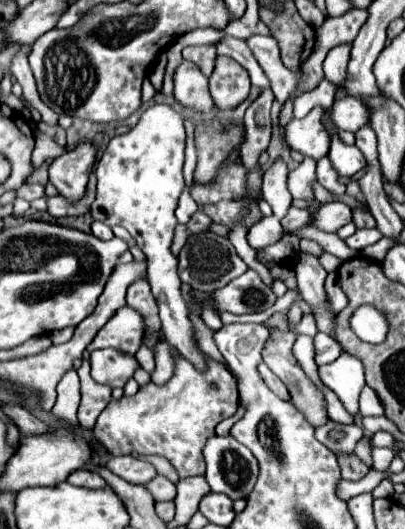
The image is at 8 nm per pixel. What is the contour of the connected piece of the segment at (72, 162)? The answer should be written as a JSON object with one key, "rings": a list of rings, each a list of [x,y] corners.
{"rings":[[[83,142],[75,150],[51,162],[49,182],[57,188],[59,196],[63,196],[69,202],[77,202],[85,194],[85,186],[93,162],[95,162],[95,146]]]}

